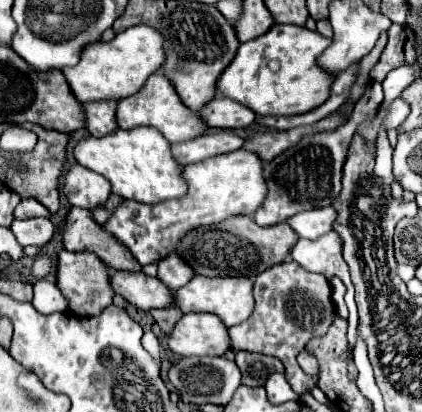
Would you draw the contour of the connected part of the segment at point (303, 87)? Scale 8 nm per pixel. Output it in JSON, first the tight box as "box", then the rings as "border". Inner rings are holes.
{"box":[215,24,333,118],"border":[[[273,24],[263,36],[239,44],[233,62],[219,76],[215,90],[217,94],[247,106],[259,118],[303,114],[319,106],[331,88],[333,76],[321,72],[317,66],[317,56],[329,44],[331,40],[323,38],[319,32],[295,24]]]}

